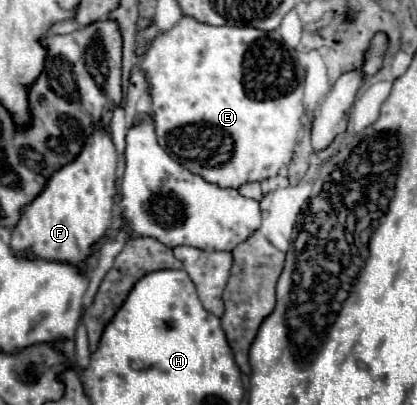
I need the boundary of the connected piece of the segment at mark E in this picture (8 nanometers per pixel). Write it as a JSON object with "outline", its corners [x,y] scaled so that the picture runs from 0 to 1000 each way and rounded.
{"outline":[[[439,42],[420,67],[410,67],[405,77],[396,77],[396,81],[386,81],[367,96],[367,106],[357,111],[357,121],[343,141],[338,175],[353,190],[353,205],[362,210],[376,348],[400,373],[400,383],[415,388],[415,398],[429,398],[458,427],[482,432],[492,447],[516,452],[525,462],[568,467],[568,462],[578,462],[588,452],[602,452],[602,447],[631,447],[631,442],[659,437],[669,427],[669,417],[683,412],[698,398],[703,358],[712,353],[717,319],[722,319],[722,294],[727,294],[727,279],[731,279],[731,269],[727,269],[731,170],[717,160],[707,131],[683,116],[683,106],[669,86],[664,86],[664,106],[659,106],[659,91],[650,81],[635,81],[635,77],[621,77],[621,72],[607,72],[607,67],[554,67],[554,62],[511,67],[511,62],[477,57],[463,42]]]}

